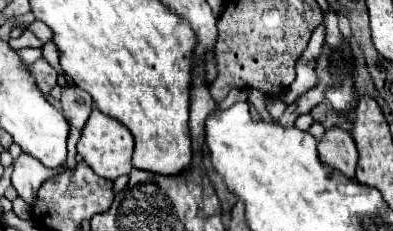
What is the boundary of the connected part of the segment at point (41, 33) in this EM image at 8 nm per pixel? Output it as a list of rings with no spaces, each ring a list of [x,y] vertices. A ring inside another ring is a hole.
[[[35,20],[35,22],[31,22],[31,24],[27,24],[25,26],[27,30],[31,30],[39,40],[43,40],[43,42],[47,42],[47,40],[51,40],[51,30],[43,24],[43,22],[39,22],[39,20]]]

